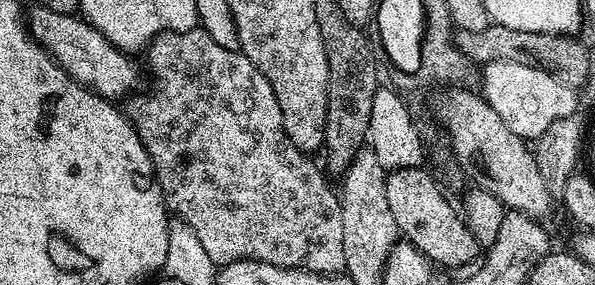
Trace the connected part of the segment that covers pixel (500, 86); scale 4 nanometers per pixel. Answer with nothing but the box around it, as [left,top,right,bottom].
[481,61,576,142]

